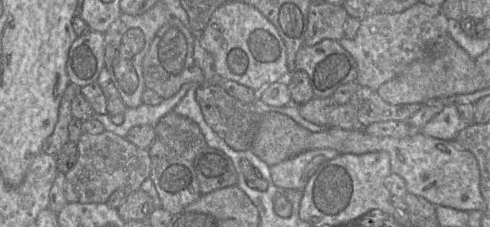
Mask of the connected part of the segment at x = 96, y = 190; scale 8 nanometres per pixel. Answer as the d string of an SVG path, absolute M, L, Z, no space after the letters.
M107 130L100 134L82 133L76 143L78 159L75 165L65 173L65 198L72 203L106 203L108 197L116 190L122 189L127 193L140 189L142 182L150 177L151 160L148 150L141 149Z

